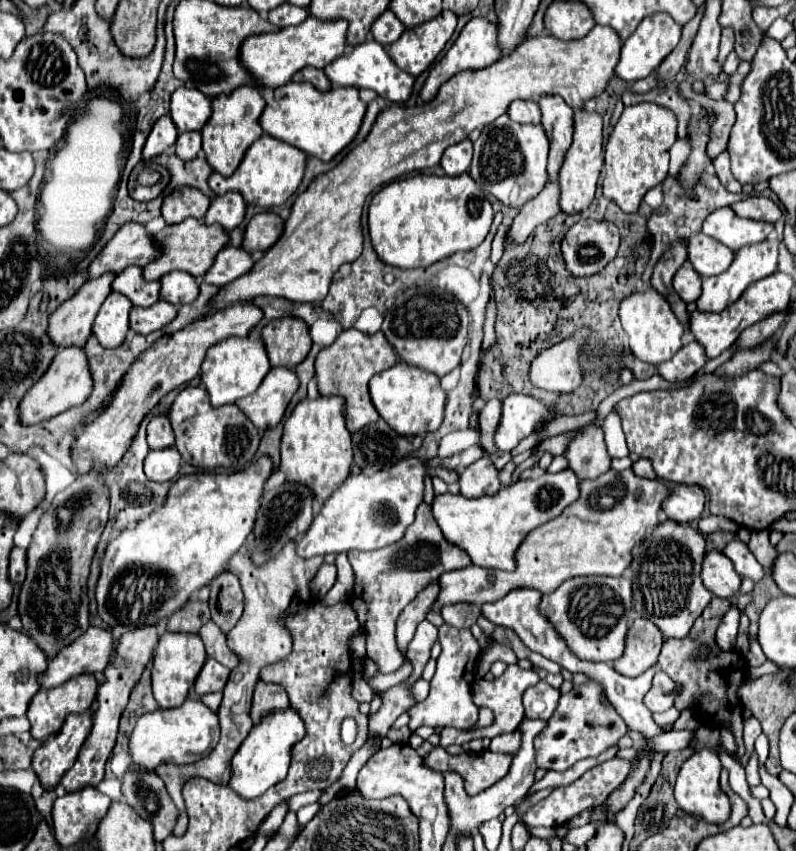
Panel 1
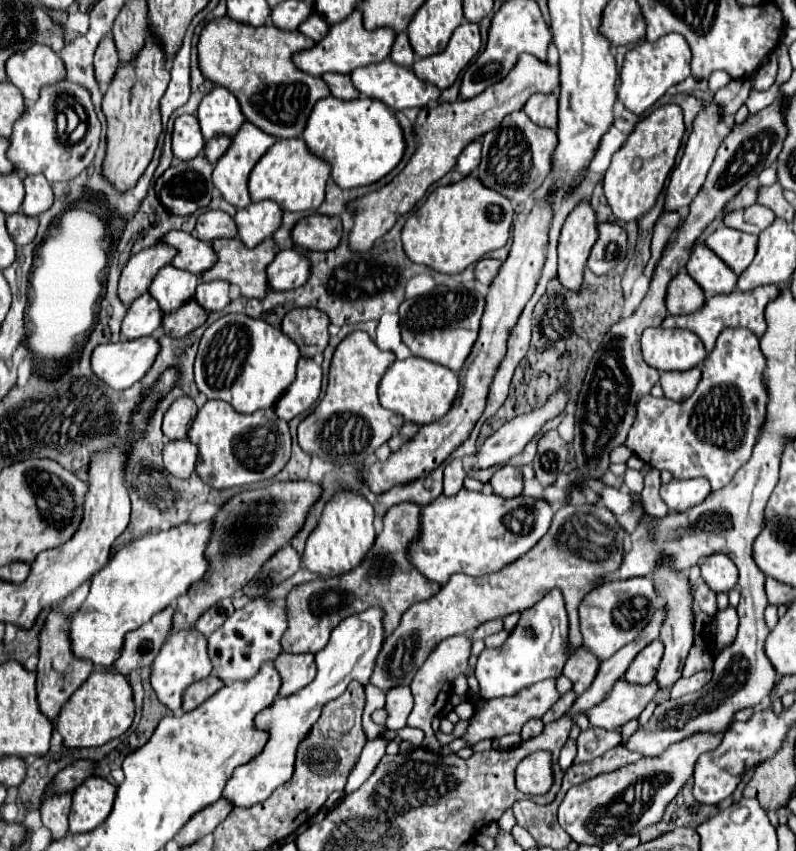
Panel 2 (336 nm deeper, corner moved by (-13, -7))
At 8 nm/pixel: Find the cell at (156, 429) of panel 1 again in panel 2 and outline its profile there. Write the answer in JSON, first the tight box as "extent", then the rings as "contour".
{"extent":[163,397,197,439],"contour":[[[179,397],[163,417],[163,433],[167,439],[185,439],[197,415],[197,405],[191,397]]]}

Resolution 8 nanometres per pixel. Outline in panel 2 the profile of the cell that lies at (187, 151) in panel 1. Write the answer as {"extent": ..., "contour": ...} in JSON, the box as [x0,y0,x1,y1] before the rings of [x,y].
{"extent":[205,137,231,165],"contour":[[[215,137],[211,141],[205,143],[205,155],[207,159],[215,165],[219,161],[219,157],[223,157],[223,153],[229,149],[231,145],[231,137]]]}

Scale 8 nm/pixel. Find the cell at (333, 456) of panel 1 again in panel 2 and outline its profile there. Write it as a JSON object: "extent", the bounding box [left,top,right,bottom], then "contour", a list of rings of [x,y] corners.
{"extent":[303,493,375,577],"contour":[[[337,493],[327,505],[325,511],[307,539],[307,547],[303,559],[307,569],[317,573],[319,577],[341,577],[355,569],[365,553],[369,553],[371,545],[375,543],[375,529],[373,529],[373,507],[359,495],[353,493]]]}

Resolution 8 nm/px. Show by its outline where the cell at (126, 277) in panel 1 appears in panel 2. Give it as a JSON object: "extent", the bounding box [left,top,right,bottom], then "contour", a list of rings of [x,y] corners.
{"extent":[149,265,199,313],"contour":[[[167,265],[153,279],[149,293],[159,301],[159,307],[165,313],[169,313],[191,301],[195,297],[197,285],[199,279],[195,275],[175,269],[173,265]]]}

